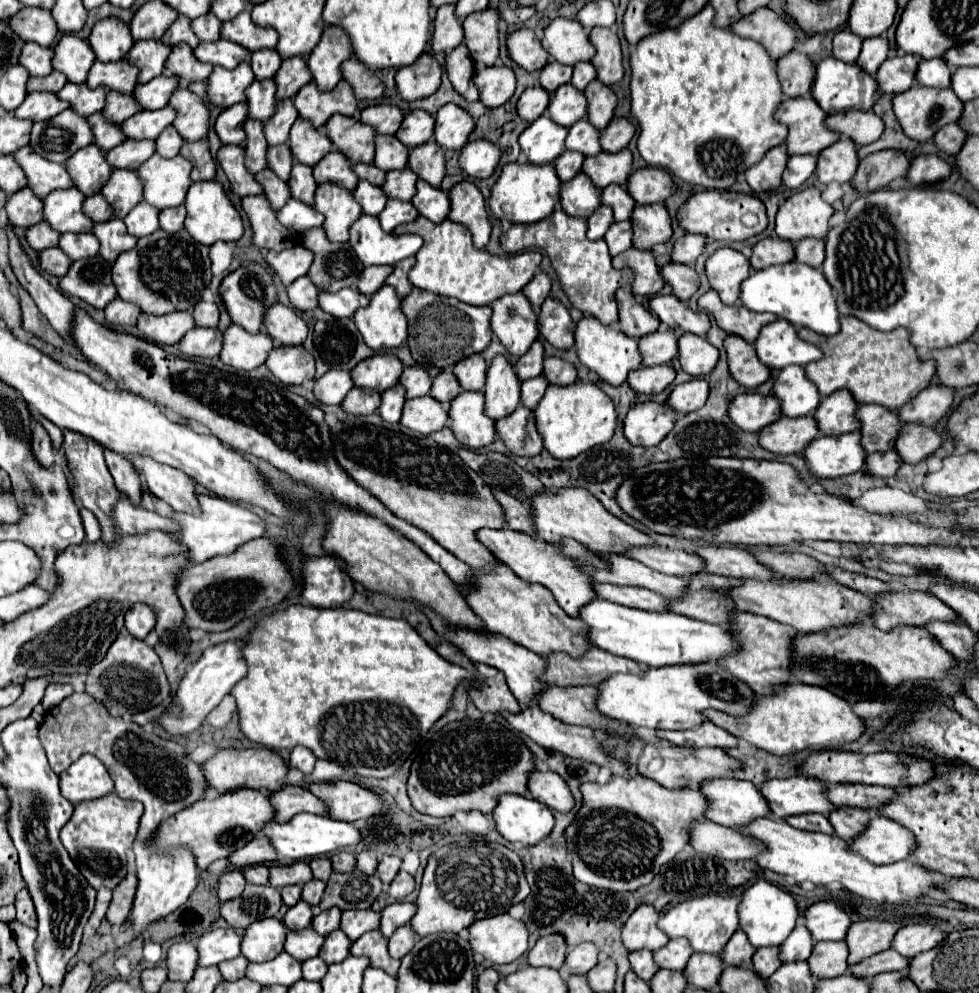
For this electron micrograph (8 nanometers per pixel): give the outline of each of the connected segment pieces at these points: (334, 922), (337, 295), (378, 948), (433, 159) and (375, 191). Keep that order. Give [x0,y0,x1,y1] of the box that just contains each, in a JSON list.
[[313,908,341,936],[319,288,361,318],[351,930,399,976],[409,140,447,188],[353,180,387,216]]

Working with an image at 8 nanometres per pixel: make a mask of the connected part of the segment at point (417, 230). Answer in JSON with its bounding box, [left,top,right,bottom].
[393,216,541,306]

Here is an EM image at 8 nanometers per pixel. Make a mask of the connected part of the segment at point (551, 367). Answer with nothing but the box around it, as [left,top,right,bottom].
[543,356,577,386]

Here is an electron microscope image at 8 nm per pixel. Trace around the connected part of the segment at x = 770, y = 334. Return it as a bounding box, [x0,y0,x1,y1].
[755,320,823,370]

